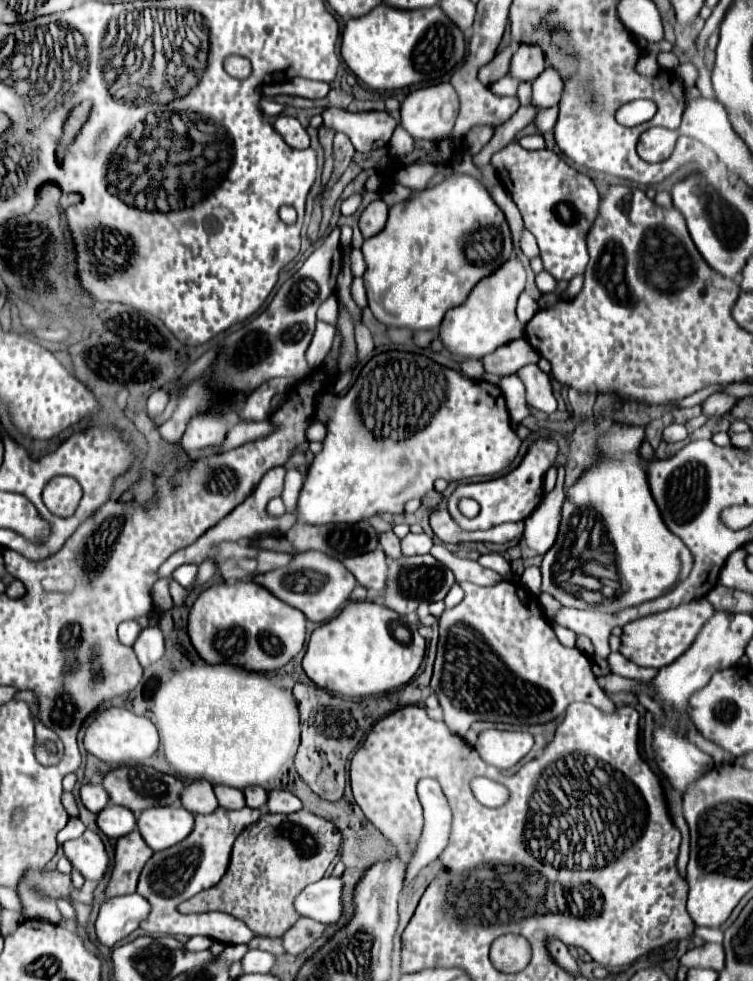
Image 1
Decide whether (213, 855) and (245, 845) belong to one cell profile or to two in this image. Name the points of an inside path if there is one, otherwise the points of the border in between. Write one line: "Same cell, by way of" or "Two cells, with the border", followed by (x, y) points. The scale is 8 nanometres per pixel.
Two cells, with the border (200, 893), (203, 892), (203, 889), (212, 888), (212, 886), (220, 882), (226, 873), (236, 838), (248, 826), (256, 824), (266, 812)

